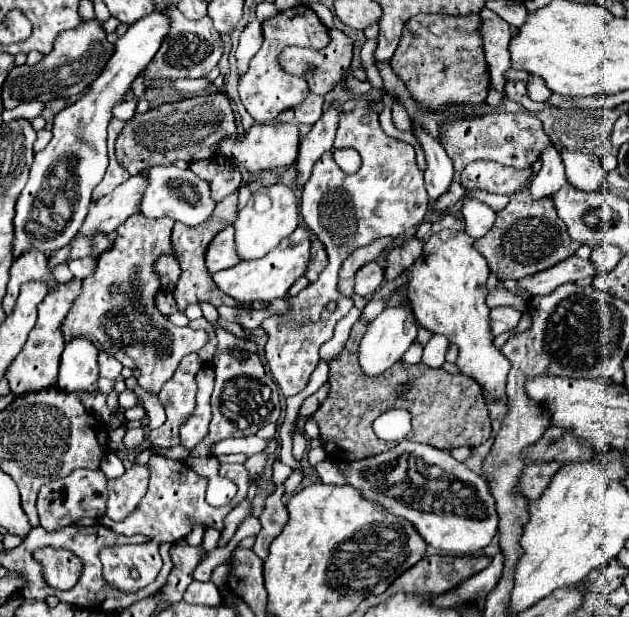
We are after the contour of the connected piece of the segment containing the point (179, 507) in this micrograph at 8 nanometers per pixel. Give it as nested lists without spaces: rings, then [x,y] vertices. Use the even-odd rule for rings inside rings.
[[[154,455],[148,461],[148,465],[150,465],[150,485],[148,485],[148,493],[144,495],[138,509],[134,509],[134,513],[130,513],[124,521],[112,521],[108,517],[102,517],[100,519],[102,525],[106,525],[106,527],[110,527],[116,533],[126,535],[126,537],[146,535],[150,541],[156,541],[156,543],[176,543],[190,531],[192,521],[198,521],[204,527],[208,525],[208,527],[222,531],[224,529],[224,517],[240,501],[244,501],[246,493],[248,493],[248,469],[244,465],[228,465],[226,477],[238,485],[238,495],[226,507],[212,507],[206,503],[204,495],[206,495],[208,479],[196,475],[186,463],[172,461],[172,459],[166,459],[162,455]]]

